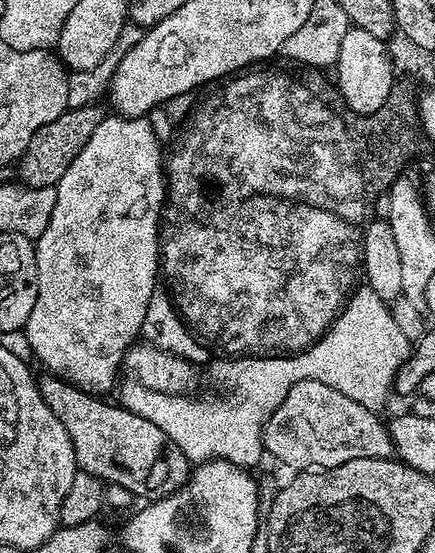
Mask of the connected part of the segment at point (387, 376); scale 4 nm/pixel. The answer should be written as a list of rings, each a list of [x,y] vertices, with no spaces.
[[[364,283],[349,296],[324,336],[303,353],[266,357],[240,355],[235,359],[224,359],[228,361],[213,360],[212,381],[220,392],[217,397],[159,393],[135,379],[128,379],[124,386],[119,386],[118,401],[131,413],[150,419],[154,427],[162,427],[169,439],[188,456],[189,462],[219,459],[231,465],[253,467],[266,453],[264,425],[282,399],[286,399],[294,383],[326,383],[326,387],[350,395],[354,403],[380,411],[388,396],[393,396],[396,376],[409,354],[410,343],[406,335],[402,335],[398,323],[394,323],[389,302]]]

